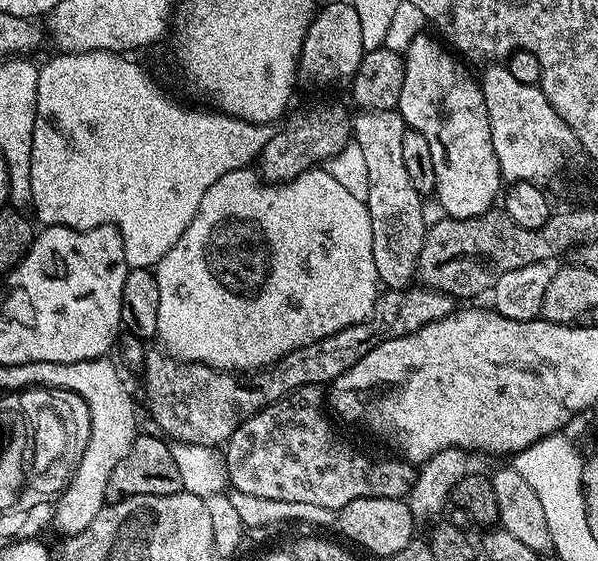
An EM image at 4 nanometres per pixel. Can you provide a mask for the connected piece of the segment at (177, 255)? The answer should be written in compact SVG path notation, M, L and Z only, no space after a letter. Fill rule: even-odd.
M250 167L233 169L228 171L228 175L220 175L216 183L212 183L208 191L204 191L204 199L200 199L200 207L194 210L194 218L192 223L188 223L188 231L178 236L176 247L172 247L168 255L164 255L164 259L158 261L153 275L160 287L157 340L161 348L182 361L194 360L213 369L224 369L235 373L265 369L284 355L308 343L324 339L352 323L360 323L368 319L380 292L376 259L372 259L372 219L368 215L368 207L365 201L356 199L343 184L338 183L322 167L315 167L308 173L301 173L293 181L281 183L263 181L261 176Z

